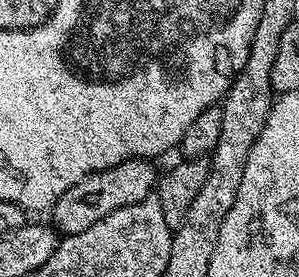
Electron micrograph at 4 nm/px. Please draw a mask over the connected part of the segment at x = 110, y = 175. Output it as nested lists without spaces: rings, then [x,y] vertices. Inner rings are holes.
[[[131,157],[109,169],[91,173],[82,178],[66,195],[57,199],[50,210],[51,224],[61,234],[81,233],[86,227],[94,227],[98,219],[118,211],[118,207],[130,207],[142,199],[153,196],[158,185],[158,172],[151,160],[142,157]]]

